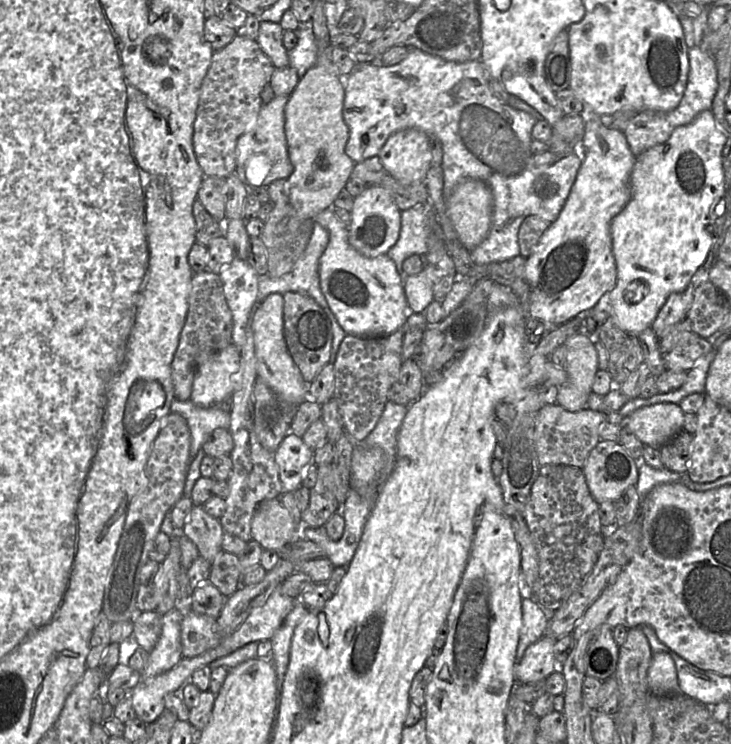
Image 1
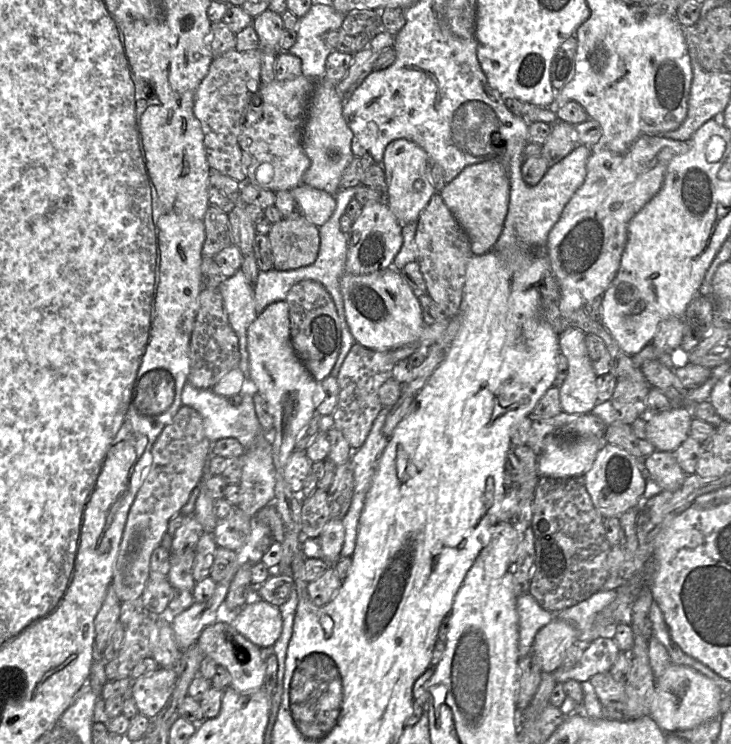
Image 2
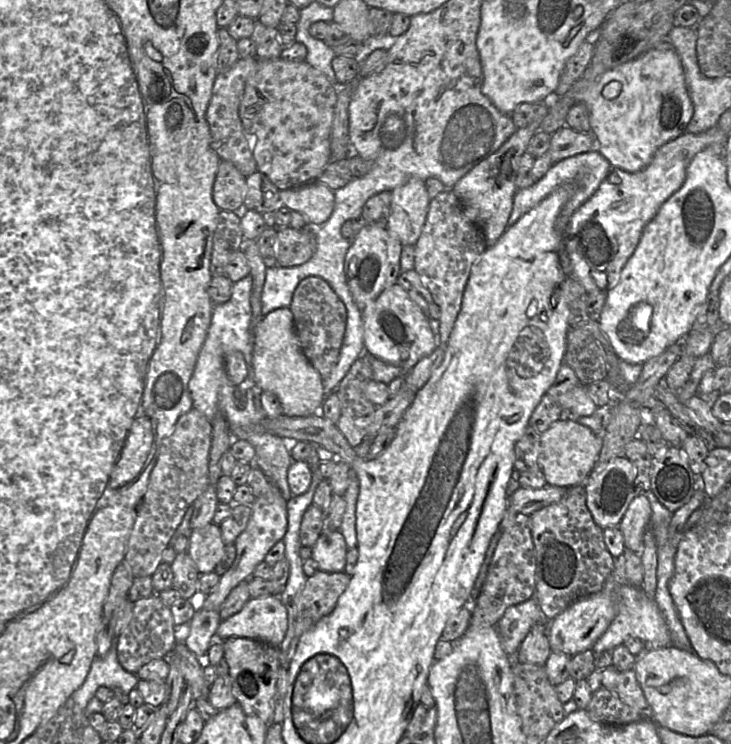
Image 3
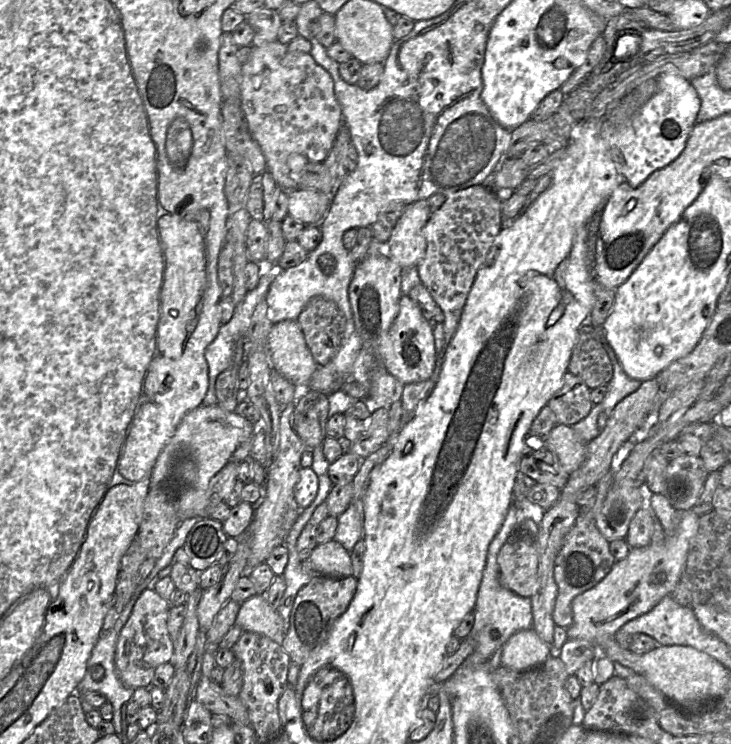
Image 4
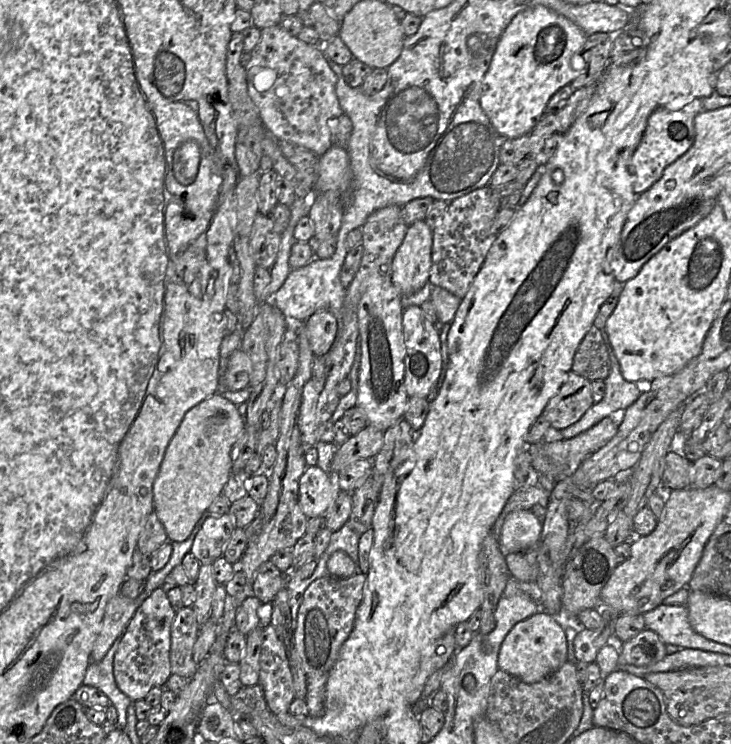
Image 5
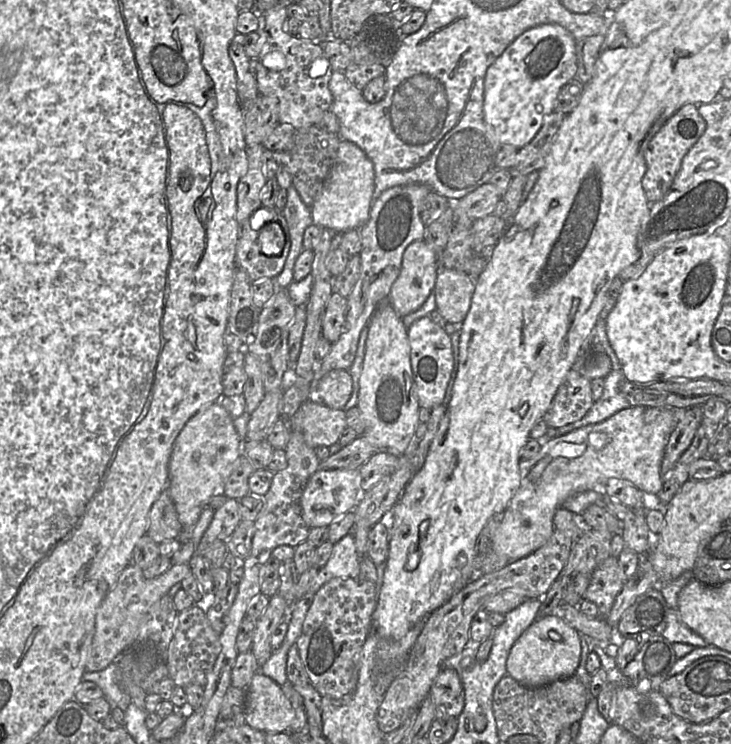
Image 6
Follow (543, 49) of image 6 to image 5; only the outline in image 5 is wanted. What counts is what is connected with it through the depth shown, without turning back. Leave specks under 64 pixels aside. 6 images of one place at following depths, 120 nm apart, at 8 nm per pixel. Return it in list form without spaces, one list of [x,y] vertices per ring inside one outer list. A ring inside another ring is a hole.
[[[545,6],[528,8],[512,19],[484,75],[480,96],[482,109],[503,137],[518,138],[533,130],[553,94],[578,76],[575,66],[586,39],[580,27]]]

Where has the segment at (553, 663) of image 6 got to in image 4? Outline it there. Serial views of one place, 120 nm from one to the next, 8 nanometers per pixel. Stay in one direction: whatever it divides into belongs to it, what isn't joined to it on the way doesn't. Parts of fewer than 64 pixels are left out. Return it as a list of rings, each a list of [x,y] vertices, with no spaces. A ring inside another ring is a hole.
[[[533,628],[518,631],[502,647],[501,666],[517,671],[532,669],[551,656],[551,649]]]

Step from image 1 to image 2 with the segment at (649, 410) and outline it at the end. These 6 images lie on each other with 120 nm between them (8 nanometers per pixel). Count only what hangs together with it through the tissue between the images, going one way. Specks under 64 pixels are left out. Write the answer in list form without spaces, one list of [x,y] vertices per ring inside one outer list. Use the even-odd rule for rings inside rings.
[[[687,406],[650,412],[646,438],[656,451],[673,452],[689,436],[692,417]]]

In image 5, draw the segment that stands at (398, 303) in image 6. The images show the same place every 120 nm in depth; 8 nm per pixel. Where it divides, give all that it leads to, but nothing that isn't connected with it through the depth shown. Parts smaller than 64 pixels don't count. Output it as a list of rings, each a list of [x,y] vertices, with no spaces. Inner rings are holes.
[[[425,220],[408,226],[392,261],[392,283],[401,296],[420,290],[429,282],[433,230]]]

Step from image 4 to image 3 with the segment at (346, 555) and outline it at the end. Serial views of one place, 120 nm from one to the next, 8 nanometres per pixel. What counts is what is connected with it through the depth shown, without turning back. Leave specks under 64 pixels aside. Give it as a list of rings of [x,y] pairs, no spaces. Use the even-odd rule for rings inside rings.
[[[340,530],[321,533],[312,547],[312,558],[319,570],[344,572],[348,547]]]

